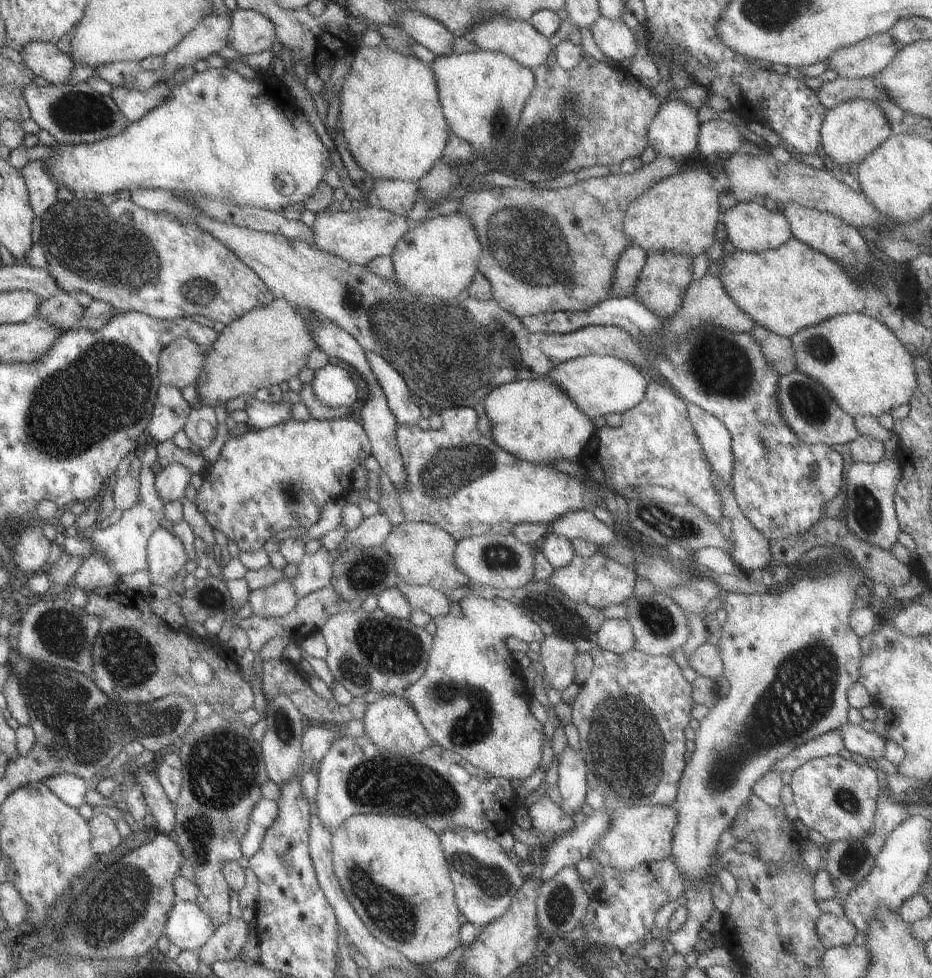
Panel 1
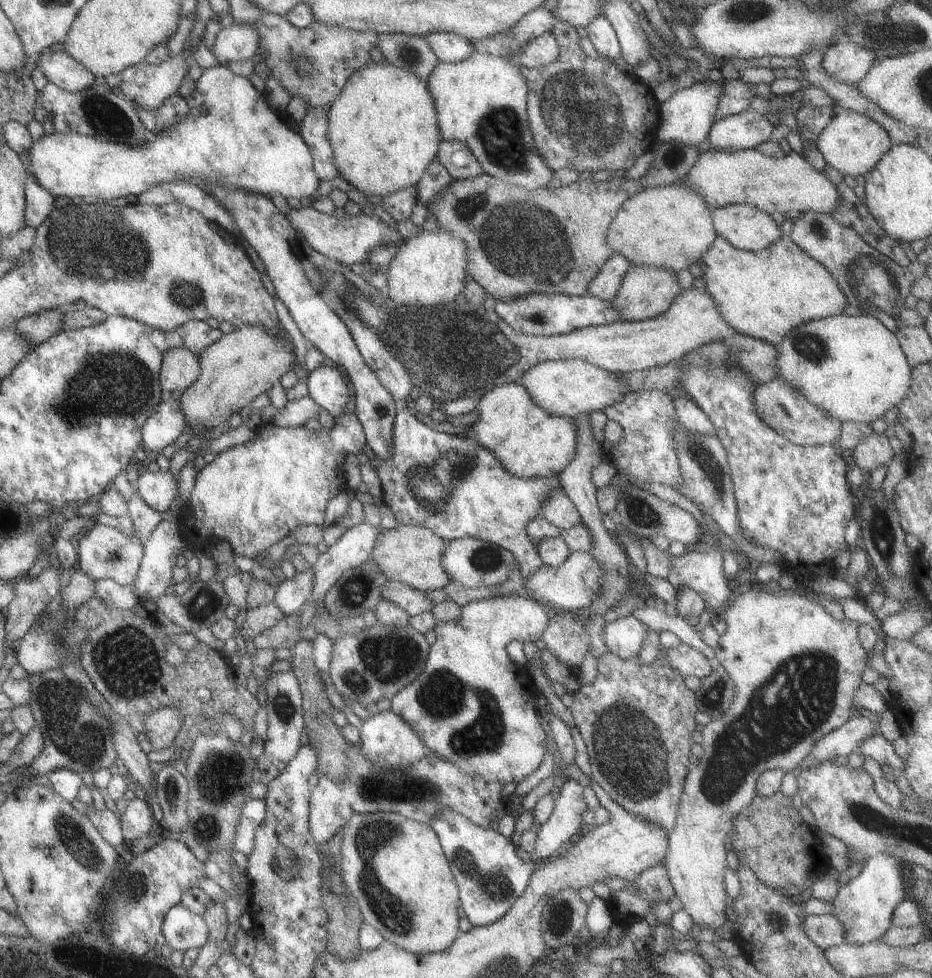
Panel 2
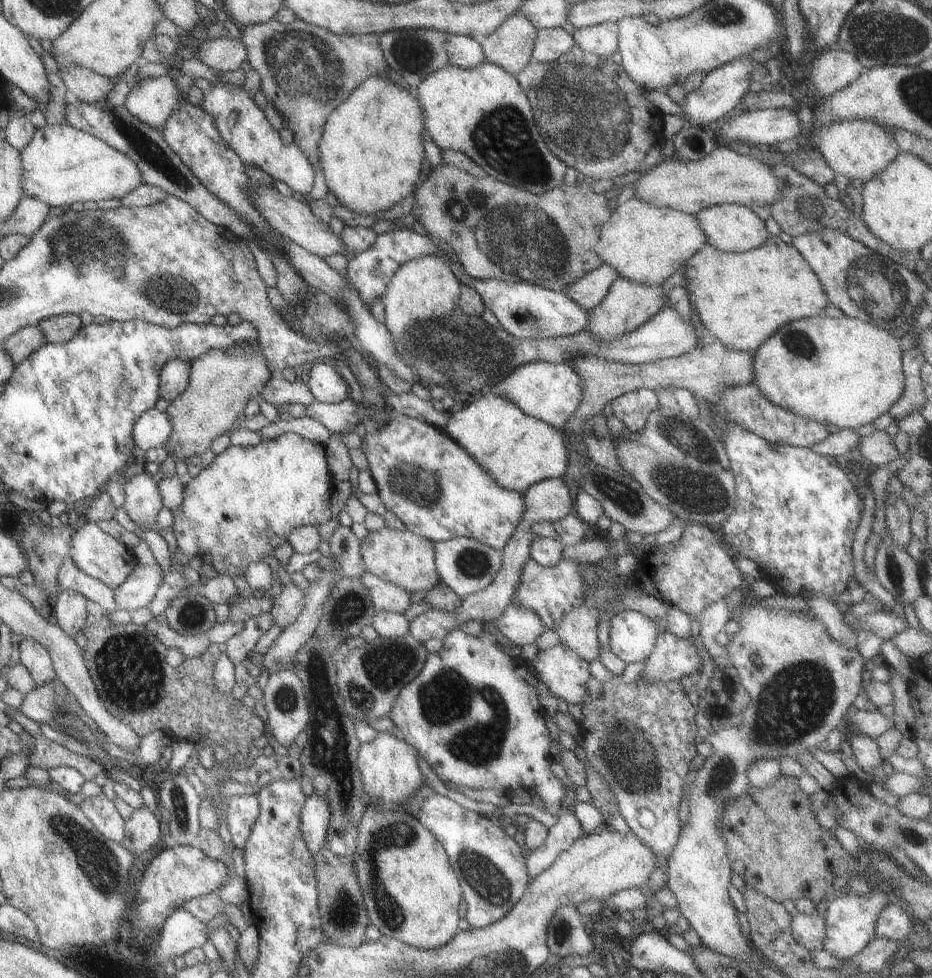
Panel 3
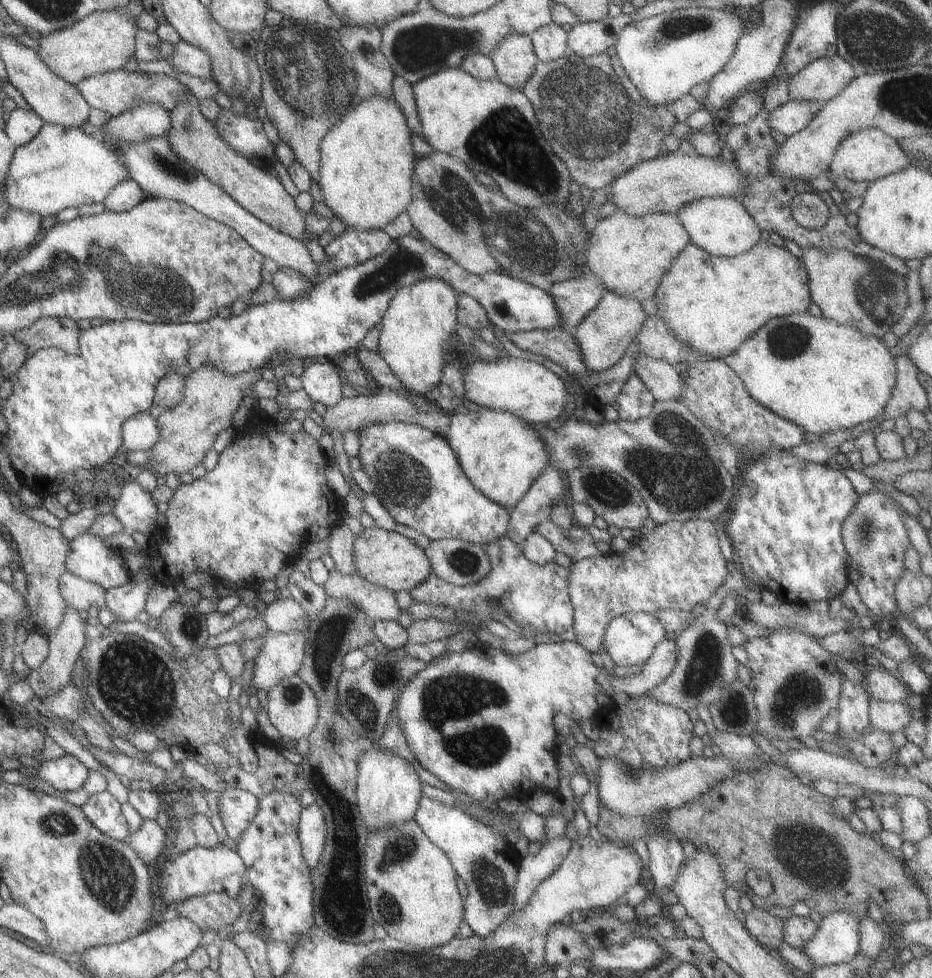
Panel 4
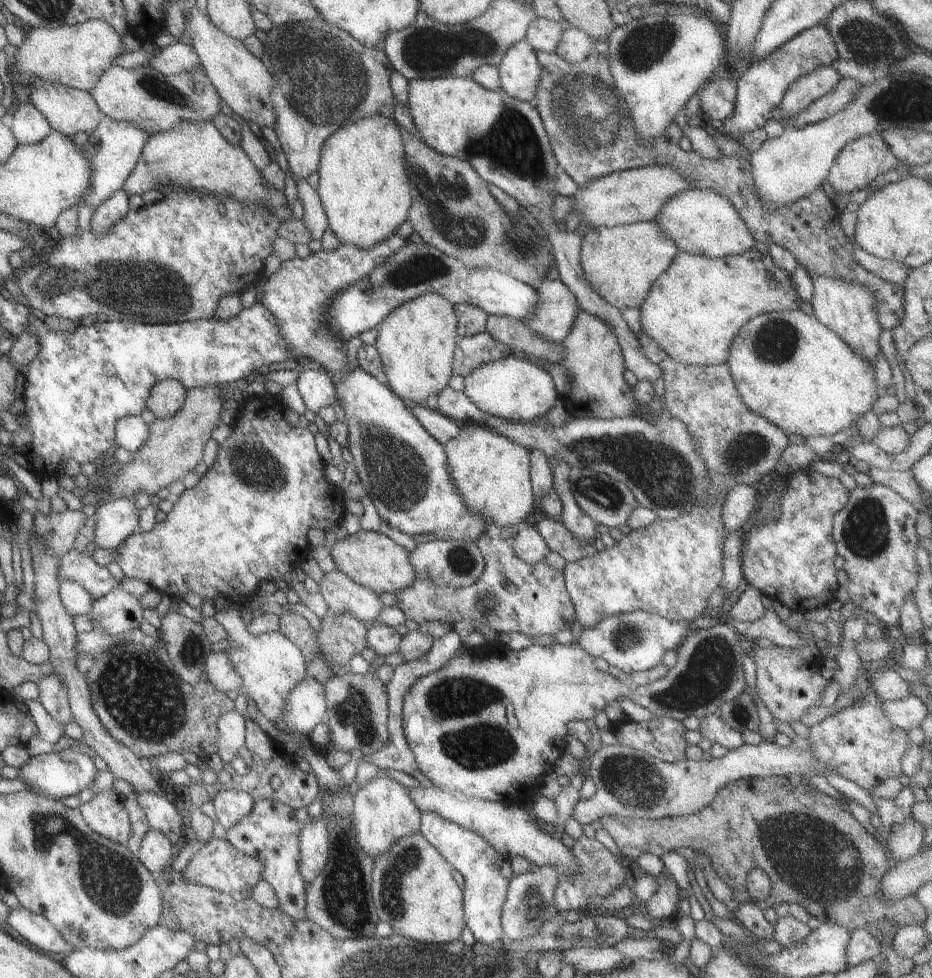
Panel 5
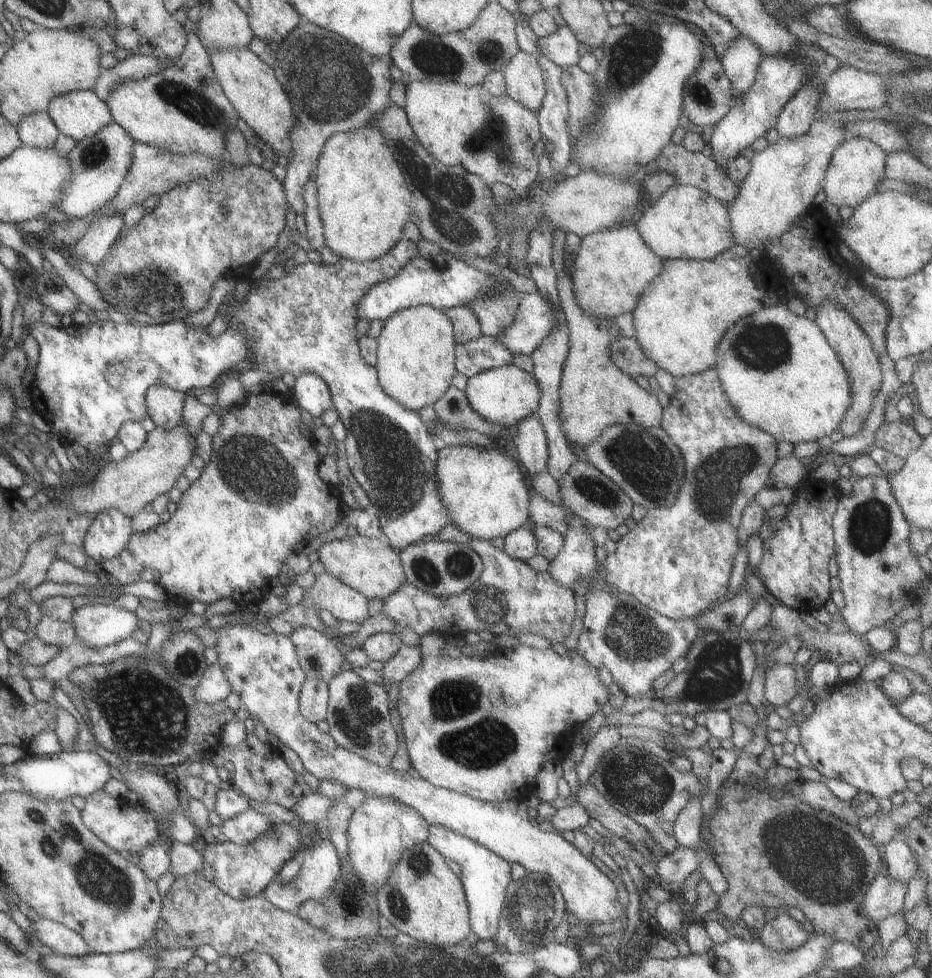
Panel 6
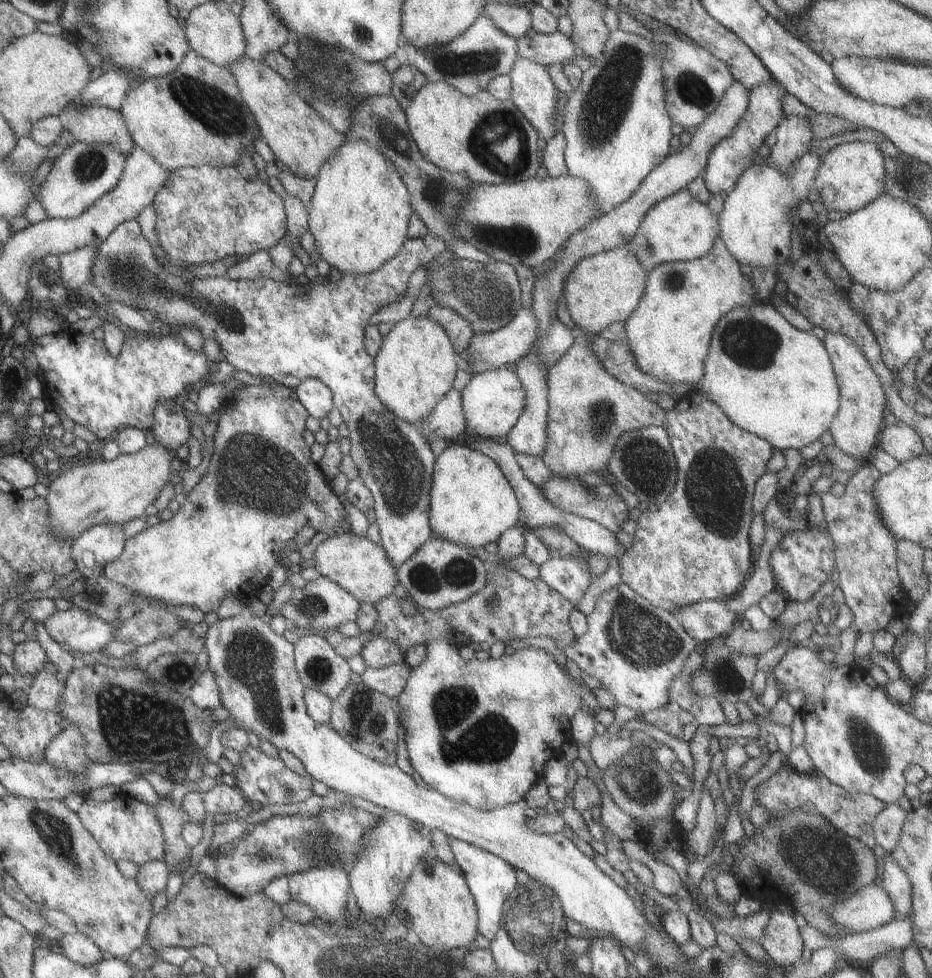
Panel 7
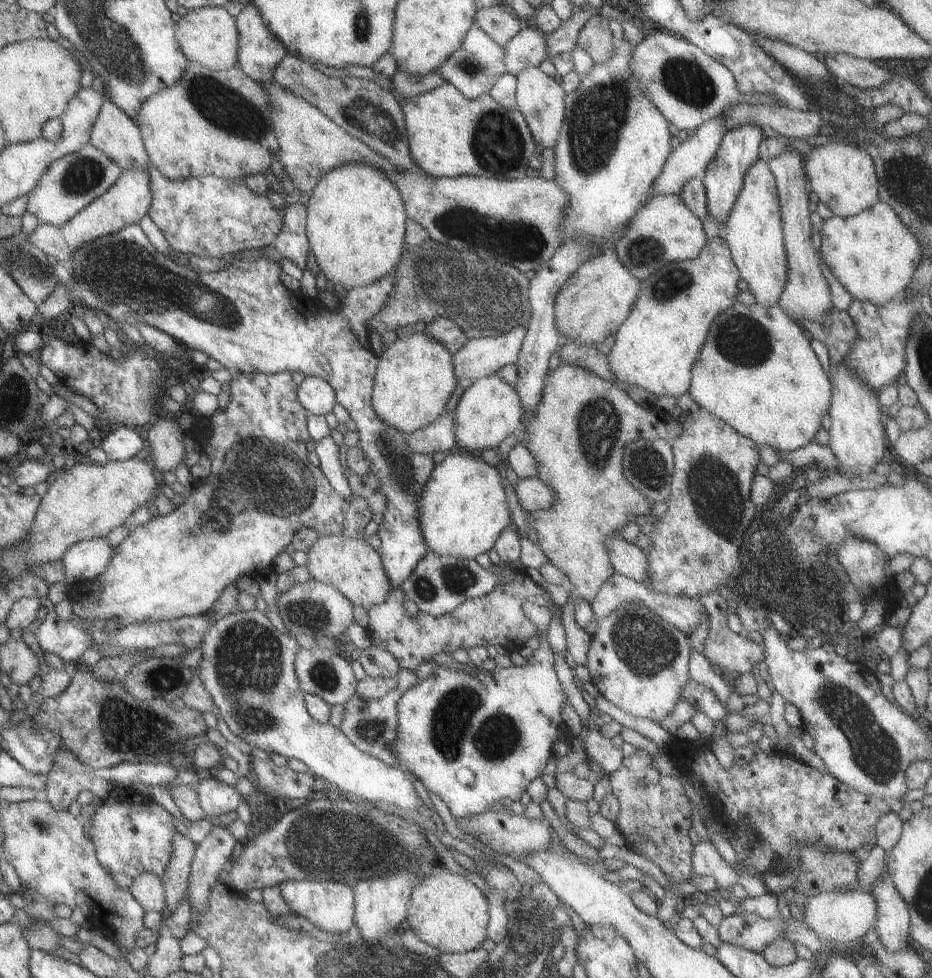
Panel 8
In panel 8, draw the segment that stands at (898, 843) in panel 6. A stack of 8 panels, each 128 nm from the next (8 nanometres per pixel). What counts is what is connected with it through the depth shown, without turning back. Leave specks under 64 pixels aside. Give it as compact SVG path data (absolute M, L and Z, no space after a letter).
M886 870L868 891L876 903L873 929L884 950L888 953L909 949L909 912Z

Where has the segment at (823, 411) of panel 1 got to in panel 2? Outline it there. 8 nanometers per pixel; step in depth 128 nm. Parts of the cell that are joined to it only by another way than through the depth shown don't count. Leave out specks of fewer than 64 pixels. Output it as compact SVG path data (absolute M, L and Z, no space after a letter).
M773 377L769 382L755 386L753 390L753 406L757 416L771 428L775 434L783 436L787 442L796 445L826 445L832 444L839 436L842 422L821 408L813 406L801 392L789 386L785 380Z

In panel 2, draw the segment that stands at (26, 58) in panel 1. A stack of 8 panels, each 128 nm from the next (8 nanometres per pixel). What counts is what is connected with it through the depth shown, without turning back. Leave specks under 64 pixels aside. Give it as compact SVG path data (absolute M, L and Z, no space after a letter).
M57 47L44 48L35 60L35 65L47 82L67 92L81 92L91 88L98 79L65 51Z

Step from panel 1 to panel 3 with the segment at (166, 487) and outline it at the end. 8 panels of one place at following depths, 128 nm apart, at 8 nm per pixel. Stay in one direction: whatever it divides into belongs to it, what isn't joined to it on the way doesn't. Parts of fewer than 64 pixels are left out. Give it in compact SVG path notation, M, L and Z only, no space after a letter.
M145 472L123 481L124 502L120 507L143 531L151 530L162 507L157 486L158 483Z

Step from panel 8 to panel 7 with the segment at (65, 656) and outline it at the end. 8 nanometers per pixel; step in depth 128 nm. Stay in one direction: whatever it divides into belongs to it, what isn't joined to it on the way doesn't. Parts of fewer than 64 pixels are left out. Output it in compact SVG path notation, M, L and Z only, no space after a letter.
M80 608L56 612L43 622L48 635L67 652L100 653L114 638L117 623L105 622Z

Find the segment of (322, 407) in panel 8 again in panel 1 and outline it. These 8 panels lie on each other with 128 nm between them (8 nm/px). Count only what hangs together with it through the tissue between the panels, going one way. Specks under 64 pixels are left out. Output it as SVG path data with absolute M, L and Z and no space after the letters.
M329 363L314 371L310 386L315 399L330 408L347 408L359 396L349 370Z

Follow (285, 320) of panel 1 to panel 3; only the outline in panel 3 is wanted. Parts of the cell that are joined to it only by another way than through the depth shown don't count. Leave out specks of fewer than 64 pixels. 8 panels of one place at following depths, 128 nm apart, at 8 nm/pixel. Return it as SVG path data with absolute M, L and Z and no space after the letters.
M235 344L231 348L211 348L205 354L201 354L199 358L195 358L190 362L189 378L185 390L170 402L165 410L169 422L171 422L171 432L169 438L165 440L162 448L167 452L167 456L171 456L172 460L180 460L185 462L191 456L198 456L209 448L209 444L214 438L220 434L227 433L231 424L235 422L237 414L243 411L243 407L248 400L257 399L257 394L263 383L267 382L273 376L271 370L265 364L263 354L259 352L259 347L255 344Z

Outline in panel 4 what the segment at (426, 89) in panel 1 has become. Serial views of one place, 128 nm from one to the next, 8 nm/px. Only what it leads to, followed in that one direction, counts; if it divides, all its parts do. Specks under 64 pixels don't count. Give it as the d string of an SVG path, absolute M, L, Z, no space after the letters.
M369 96L349 108L319 142L319 168L316 184L322 201L346 228L381 230L393 222L411 202L411 174L416 156L411 148L410 130L403 113L391 98Z

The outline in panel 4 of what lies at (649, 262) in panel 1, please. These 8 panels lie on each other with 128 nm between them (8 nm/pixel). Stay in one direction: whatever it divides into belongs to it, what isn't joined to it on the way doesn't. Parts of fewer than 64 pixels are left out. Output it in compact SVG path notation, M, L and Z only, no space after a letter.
M613 290L604 291L599 302L581 318L572 332L573 340L579 346L579 352L581 352L581 358L587 370L597 373L618 362L625 348L631 344L631 340L639 332L645 317L645 312L637 300L619 296Z

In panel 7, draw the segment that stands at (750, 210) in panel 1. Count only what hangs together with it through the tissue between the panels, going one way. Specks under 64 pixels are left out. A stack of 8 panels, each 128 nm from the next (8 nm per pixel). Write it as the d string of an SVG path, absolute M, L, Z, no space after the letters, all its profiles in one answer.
M682 188L659 200L644 212L627 248L641 268L648 273L655 266L671 261L688 261L699 258L719 239L719 214L714 214L706 204L695 200Z

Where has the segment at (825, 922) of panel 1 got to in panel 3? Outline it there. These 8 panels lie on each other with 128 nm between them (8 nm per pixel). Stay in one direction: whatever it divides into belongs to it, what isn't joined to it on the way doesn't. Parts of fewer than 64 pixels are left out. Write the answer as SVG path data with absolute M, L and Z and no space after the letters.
M794 912L789 922L789 930L793 940L803 946L805 950L815 951L823 946L823 932L825 932L825 922L823 915L803 914Z

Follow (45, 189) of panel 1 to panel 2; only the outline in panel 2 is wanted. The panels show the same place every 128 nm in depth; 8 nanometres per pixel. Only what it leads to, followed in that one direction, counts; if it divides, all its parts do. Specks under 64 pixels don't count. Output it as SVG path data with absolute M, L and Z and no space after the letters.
M27 174L24 186L24 226L37 228L39 223L54 209L53 200L53 196L45 192L45 190L31 178L31 174Z

